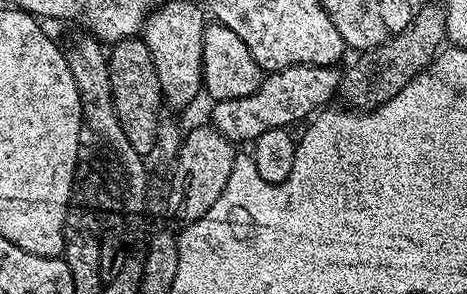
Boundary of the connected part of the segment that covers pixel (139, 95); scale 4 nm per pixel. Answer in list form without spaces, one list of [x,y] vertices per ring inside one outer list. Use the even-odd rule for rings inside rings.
[[[143,37],[124,38],[111,47],[108,54],[108,75],[116,115],[122,124],[122,132],[126,132],[126,140],[130,140],[130,148],[134,148],[134,152],[142,156],[148,156],[148,153],[151,155],[156,149],[156,137],[162,121],[162,95],[158,72],[154,68],[150,48],[146,48]]]

